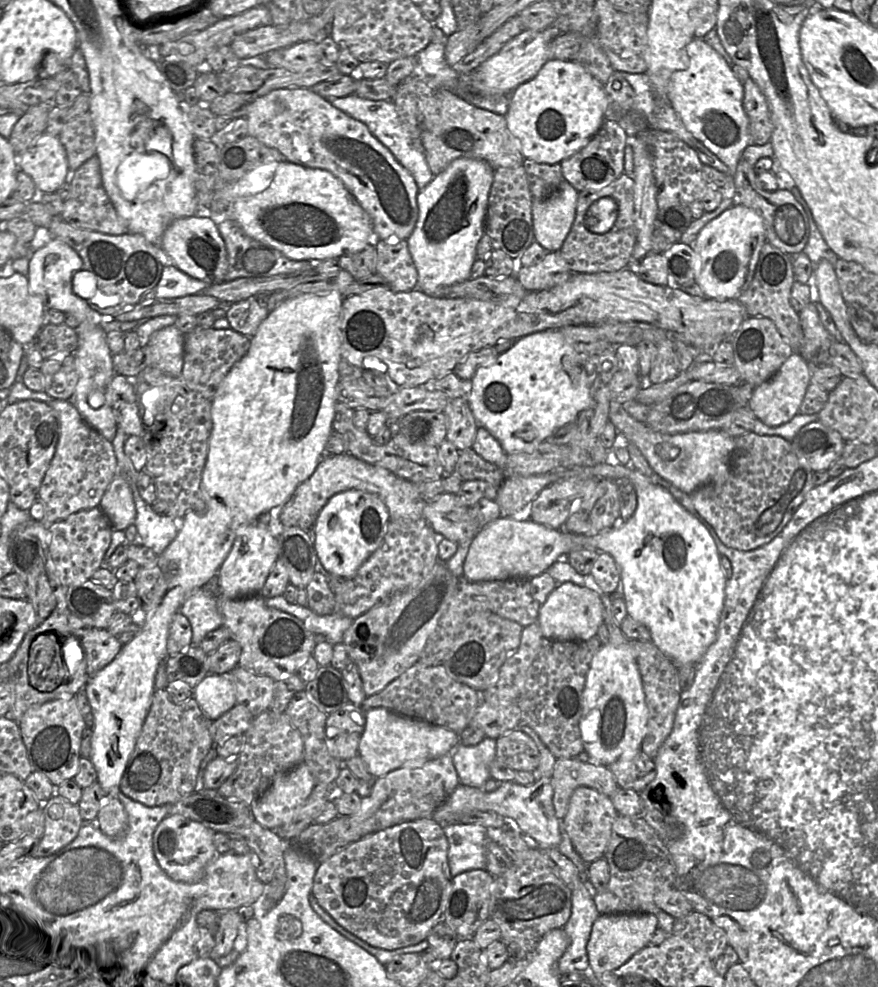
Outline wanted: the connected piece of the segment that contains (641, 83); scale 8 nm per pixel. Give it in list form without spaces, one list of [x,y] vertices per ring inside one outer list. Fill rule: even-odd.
[[[624,72],[623,76],[635,93],[632,109],[636,113],[642,113],[650,127],[675,134],[695,150],[703,164],[730,174],[729,167],[687,130],[667,98],[661,98],[657,94],[646,73]]]

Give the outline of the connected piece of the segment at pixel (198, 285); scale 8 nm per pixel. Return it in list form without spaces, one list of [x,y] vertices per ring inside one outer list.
[[[168,263],[163,267],[160,280],[155,286],[155,298],[170,299],[196,295],[203,293],[208,286],[207,283],[190,277],[172,263]]]

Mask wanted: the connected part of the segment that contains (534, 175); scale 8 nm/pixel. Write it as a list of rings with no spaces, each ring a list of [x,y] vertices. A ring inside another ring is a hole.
[[[524,157],[522,166],[527,175],[533,199],[543,200],[552,196],[564,180],[561,163],[539,163]]]

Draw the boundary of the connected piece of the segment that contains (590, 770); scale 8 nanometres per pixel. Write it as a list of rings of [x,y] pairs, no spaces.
[[[577,758],[556,761],[552,775],[553,806],[555,815],[562,820],[567,812],[570,798],[576,788],[586,786],[611,796],[618,785],[606,765],[584,762]]]

